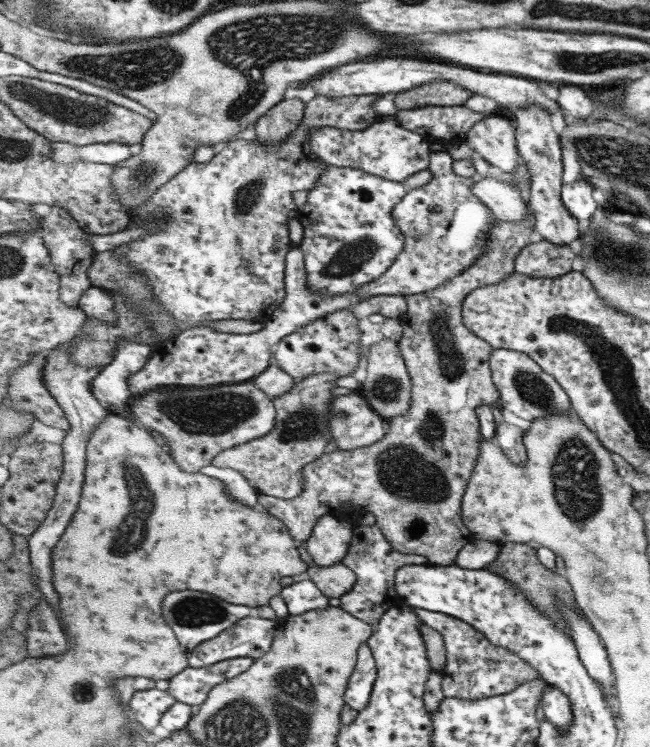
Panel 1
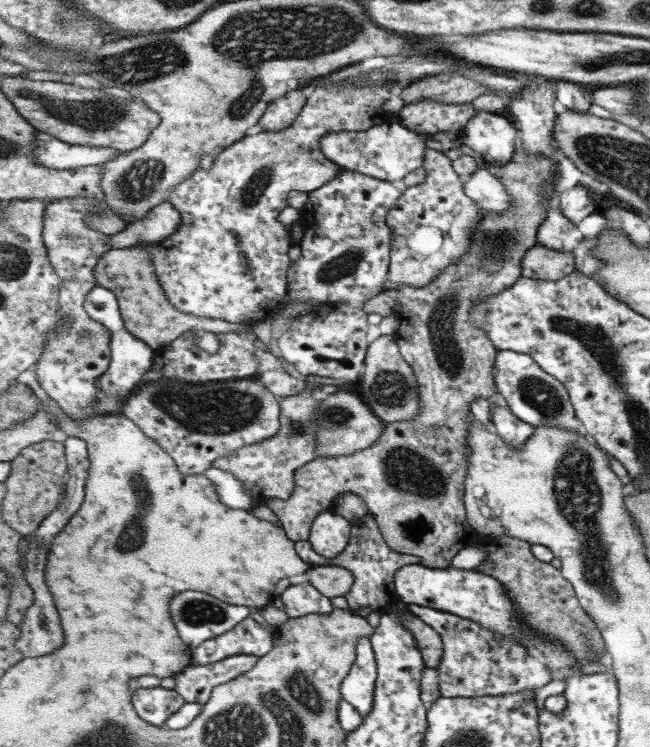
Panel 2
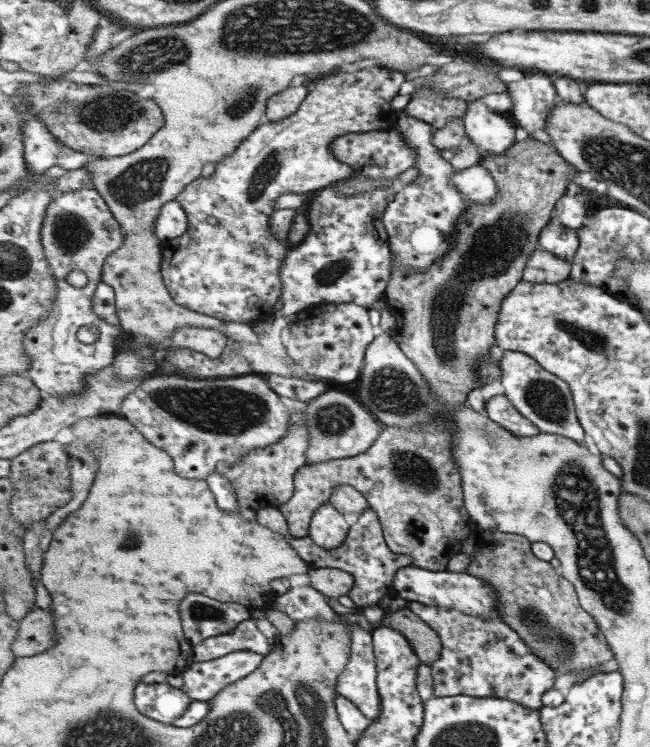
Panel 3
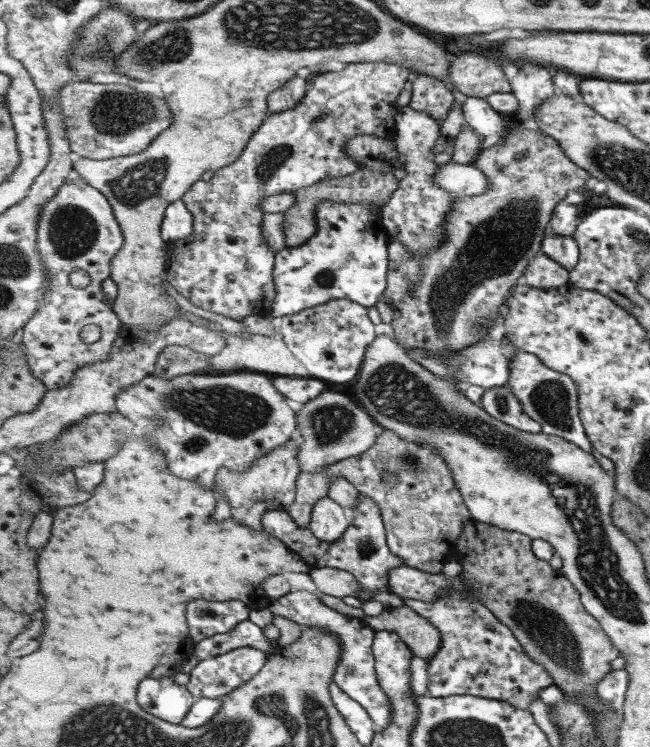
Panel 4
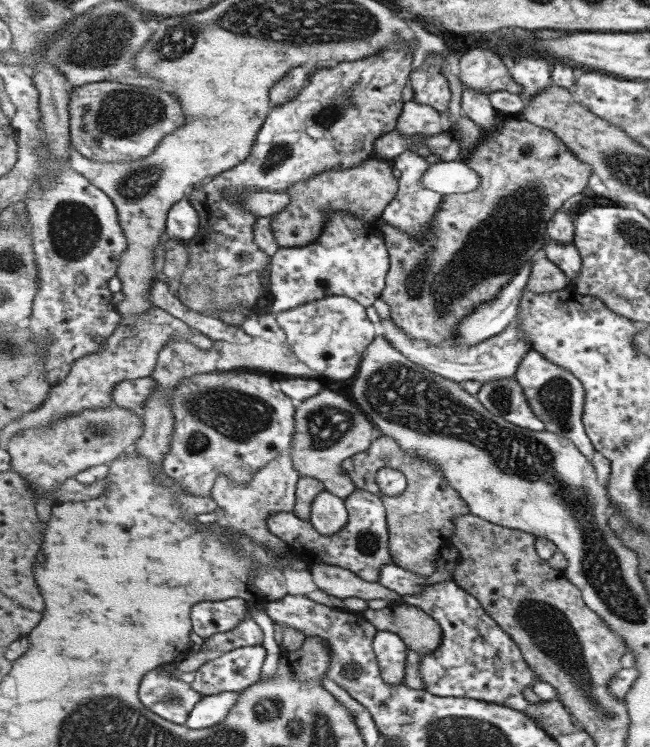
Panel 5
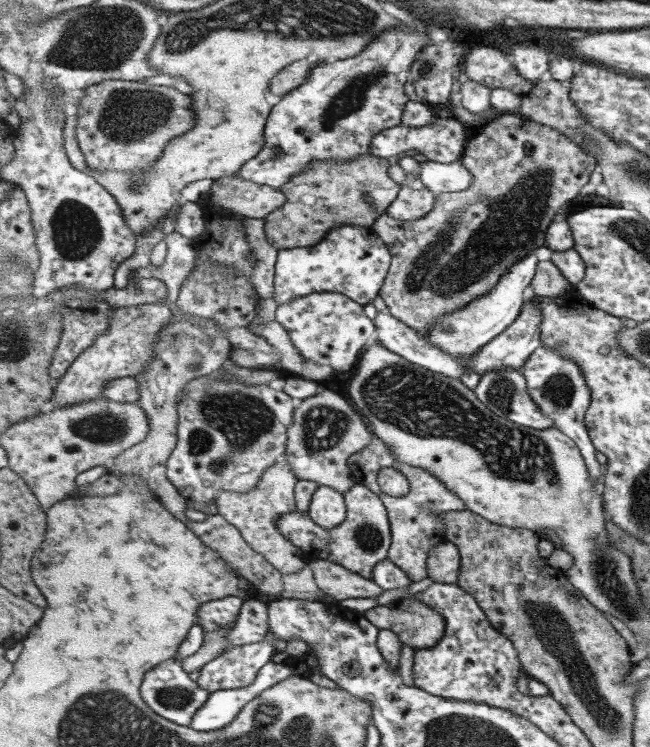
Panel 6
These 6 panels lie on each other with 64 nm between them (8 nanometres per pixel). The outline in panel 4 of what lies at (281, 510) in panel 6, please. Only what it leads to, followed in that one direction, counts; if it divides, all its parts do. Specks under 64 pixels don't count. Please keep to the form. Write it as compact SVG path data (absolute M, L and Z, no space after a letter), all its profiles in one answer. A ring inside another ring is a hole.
M296 435L287 445L258 458L251 469L243 473L224 468L220 470L216 477L216 487L212 491L216 496L224 496L224 499L231 503L230 518L249 528L264 530L262 520L268 510L285 511L296 501L297 478L302 472L299 461L301 445L302 442Z

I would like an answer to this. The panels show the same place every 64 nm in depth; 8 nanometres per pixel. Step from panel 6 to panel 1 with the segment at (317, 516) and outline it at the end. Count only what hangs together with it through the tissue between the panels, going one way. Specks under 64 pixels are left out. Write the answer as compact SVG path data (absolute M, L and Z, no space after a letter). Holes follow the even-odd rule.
M327 515L315 526L312 538L305 542L314 556L315 567L332 567L343 563L352 546L354 528L345 519Z

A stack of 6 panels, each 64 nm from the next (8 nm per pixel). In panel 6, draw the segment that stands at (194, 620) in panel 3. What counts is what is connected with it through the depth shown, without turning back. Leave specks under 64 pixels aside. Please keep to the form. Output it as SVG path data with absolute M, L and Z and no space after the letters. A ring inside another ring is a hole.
M231 595L206 602L198 610L197 623L203 625L206 634L223 627L235 626L244 601L237 595Z

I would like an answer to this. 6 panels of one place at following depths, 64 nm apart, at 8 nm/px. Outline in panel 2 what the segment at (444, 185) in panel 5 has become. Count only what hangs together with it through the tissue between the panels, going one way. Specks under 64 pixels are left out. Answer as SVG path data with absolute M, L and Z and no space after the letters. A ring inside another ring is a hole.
M490 167L478 168L463 179L464 189L483 210L505 214L512 209L512 196Z

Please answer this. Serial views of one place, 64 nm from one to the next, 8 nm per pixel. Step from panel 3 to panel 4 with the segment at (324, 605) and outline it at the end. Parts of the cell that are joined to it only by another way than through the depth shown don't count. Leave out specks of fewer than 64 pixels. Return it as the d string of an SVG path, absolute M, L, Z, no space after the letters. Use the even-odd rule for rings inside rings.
M306 590L286 594L274 600L268 608L274 616L288 618L302 627L316 626L334 632L340 638L343 654L343 660L341 660L334 674L334 682L353 700L360 702L368 710L378 728L385 730L390 727L394 704L387 691L383 690L381 684L379 684L376 656L373 650L376 629L371 628L363 618L347 616L329 608L329 606L325 606L316 593L307 592Z

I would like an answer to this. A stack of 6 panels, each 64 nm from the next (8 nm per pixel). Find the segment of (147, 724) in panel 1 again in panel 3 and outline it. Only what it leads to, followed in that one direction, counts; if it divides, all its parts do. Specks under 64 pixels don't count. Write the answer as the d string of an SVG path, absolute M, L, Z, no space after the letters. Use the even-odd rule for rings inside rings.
M140 684L136 689L137 708L153 720L173 725L187 712L192 698L171 684Z

